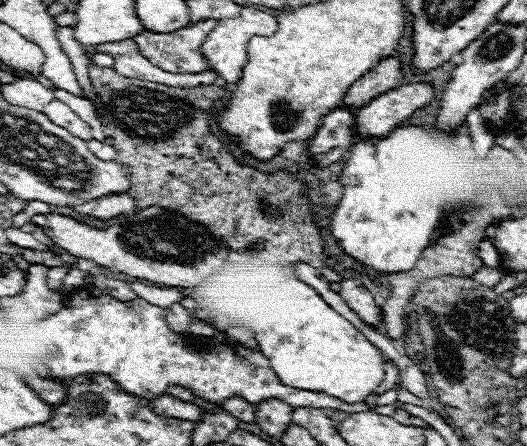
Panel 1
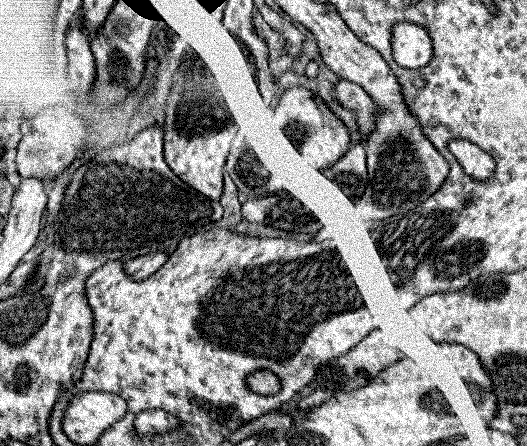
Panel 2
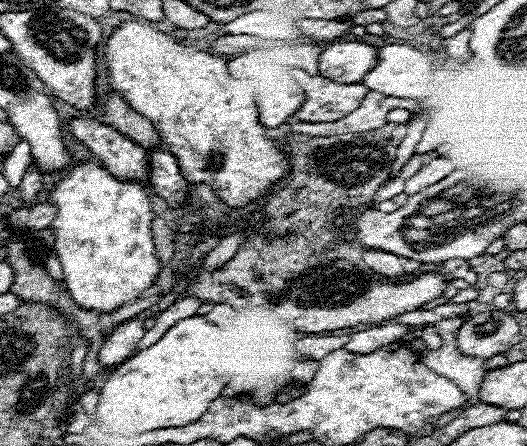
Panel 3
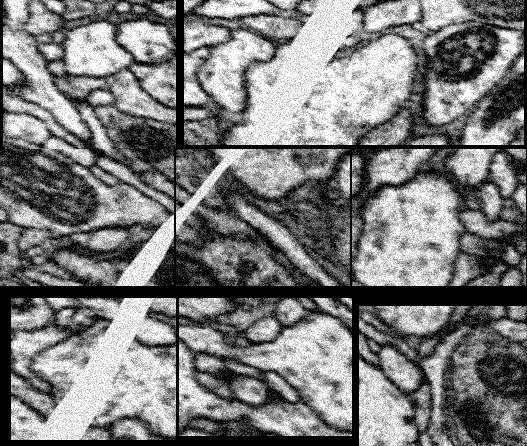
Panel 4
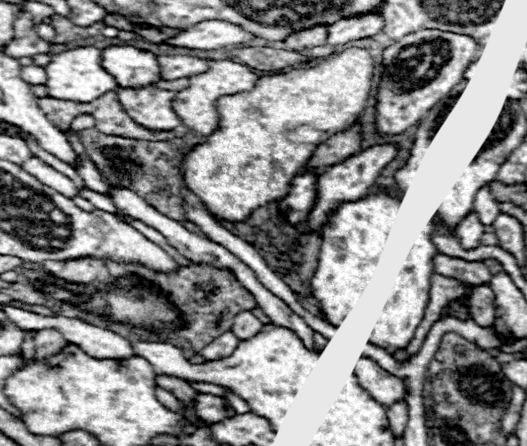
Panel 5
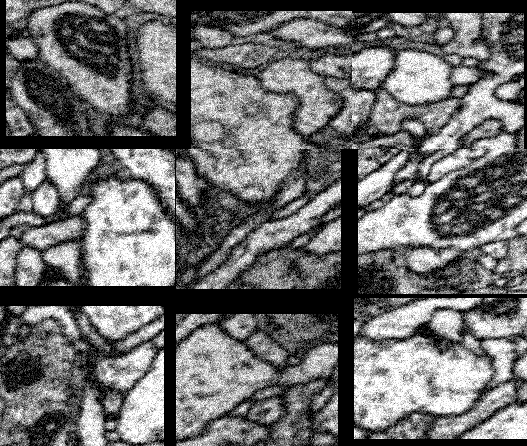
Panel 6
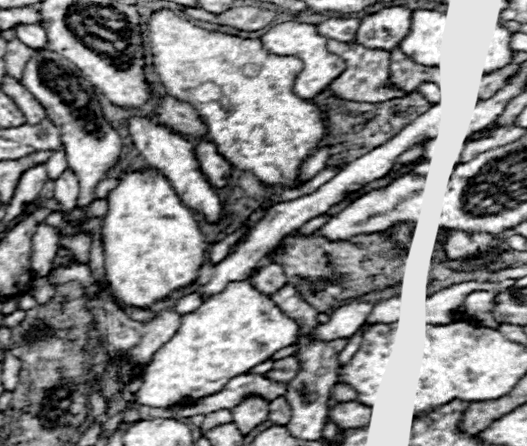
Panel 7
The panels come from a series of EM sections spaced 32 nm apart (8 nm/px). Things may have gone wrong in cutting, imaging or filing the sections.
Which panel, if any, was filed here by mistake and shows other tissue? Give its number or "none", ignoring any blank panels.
2

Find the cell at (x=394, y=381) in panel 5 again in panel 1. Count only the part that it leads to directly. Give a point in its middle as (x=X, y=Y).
(x=361, y=300)

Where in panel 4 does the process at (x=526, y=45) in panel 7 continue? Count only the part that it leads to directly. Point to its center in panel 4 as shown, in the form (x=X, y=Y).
(x=53, y=52)

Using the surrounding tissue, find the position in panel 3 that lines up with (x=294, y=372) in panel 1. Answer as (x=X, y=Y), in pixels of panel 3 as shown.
(x=187, y=411)

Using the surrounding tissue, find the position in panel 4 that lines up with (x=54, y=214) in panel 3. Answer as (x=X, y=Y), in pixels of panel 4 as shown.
(x=464, y=221)

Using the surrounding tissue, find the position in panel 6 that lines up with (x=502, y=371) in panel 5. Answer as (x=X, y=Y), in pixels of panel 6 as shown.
(x=0, y=357)

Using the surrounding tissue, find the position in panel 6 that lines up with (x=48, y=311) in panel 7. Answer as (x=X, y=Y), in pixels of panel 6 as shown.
(x=29, y=349)

